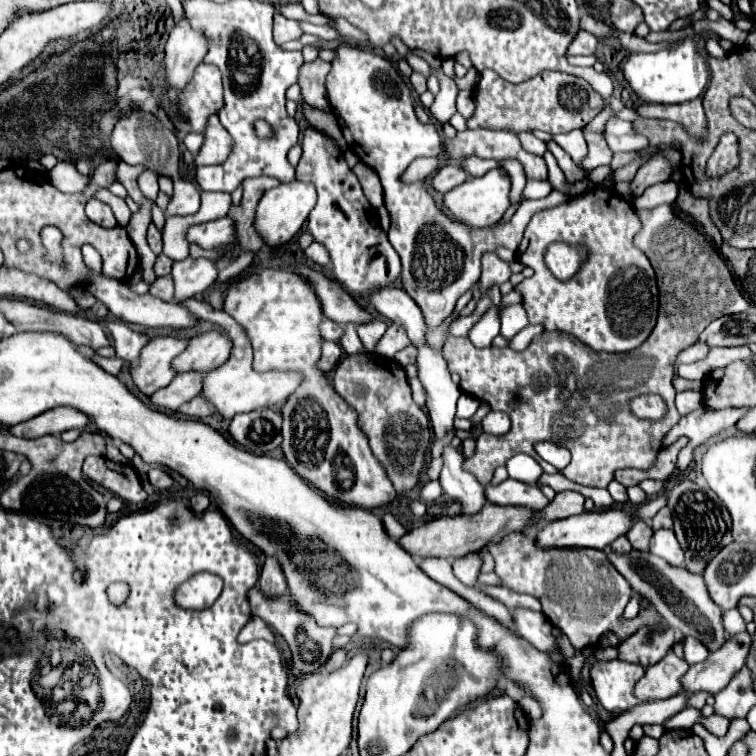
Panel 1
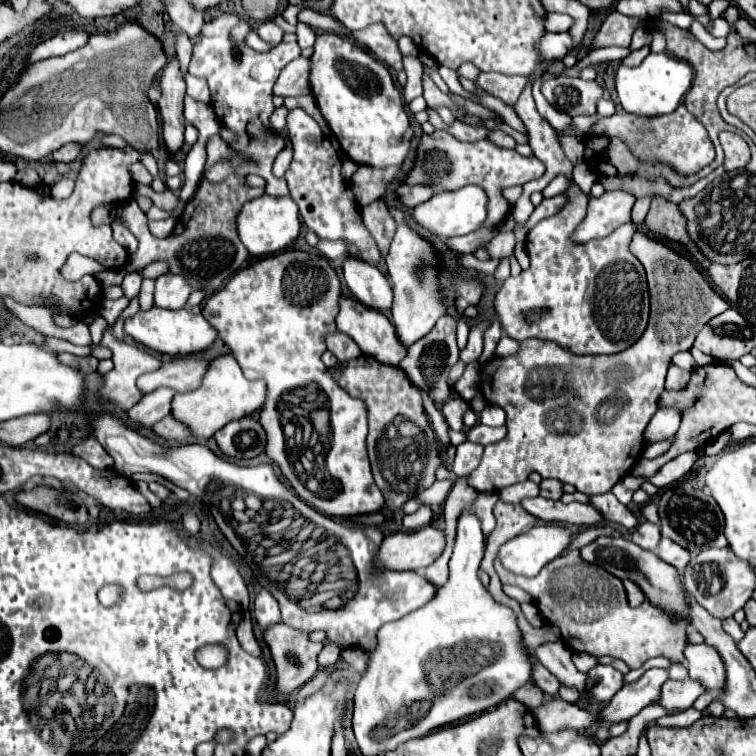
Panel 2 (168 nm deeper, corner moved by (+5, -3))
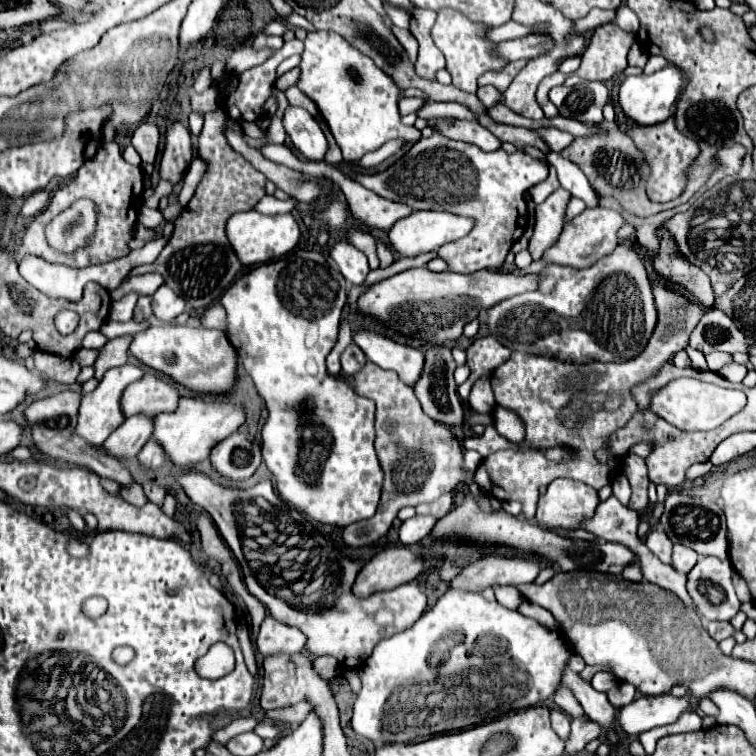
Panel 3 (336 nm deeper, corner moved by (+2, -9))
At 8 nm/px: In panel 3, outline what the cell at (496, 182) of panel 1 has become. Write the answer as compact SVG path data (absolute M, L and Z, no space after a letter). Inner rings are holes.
M414 211L412 215L404 217L402 221L398 221L388 237L392 247L402 255L402 257L416 257L420 253L428 253L428 251L436 251L446 243L452 243L456 239L462 239L464 235L468 235L474 227L474 219L464 217L464 215L454 215L448 211Z

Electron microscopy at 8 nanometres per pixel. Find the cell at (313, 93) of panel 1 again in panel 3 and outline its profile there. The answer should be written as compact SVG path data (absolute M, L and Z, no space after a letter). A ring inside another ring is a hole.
M294 67L294 69L290 69L288 73L284 73L284 75L280 75L280 77L276 79L276 87L278 87L280 91L286 91L286 89L298 85L298 79L300 79L300 67Z

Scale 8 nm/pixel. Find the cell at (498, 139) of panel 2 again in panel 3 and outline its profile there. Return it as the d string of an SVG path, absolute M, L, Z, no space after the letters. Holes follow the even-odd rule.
M444 119L438 121L438 133L456 139L456 141L464 141L464 143L472 143L484 151L496 151L502 147L502 141L498 137L494 137L486 127L482 127L480 123L470 123L470 121L458 121L454 119L452 123L446 123Z

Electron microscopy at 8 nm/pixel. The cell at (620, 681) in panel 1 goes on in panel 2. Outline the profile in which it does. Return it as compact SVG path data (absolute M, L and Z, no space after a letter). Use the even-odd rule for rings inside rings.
M597 665L587 675L593 685L591 693L597 701L603 701L603 703L611 701L611 697L623 687L623 675L611 665Z

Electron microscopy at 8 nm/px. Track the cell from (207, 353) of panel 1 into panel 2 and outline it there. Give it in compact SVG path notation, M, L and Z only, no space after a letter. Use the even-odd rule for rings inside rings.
M177 357L165 361L157 371L141 375L137 387L143 395L159 387L169 387L175 393L187 393L197 389L205 371L207 371L207 361L193 357Z

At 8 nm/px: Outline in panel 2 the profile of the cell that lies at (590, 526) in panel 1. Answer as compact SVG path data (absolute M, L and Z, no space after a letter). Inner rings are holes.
M545 523L503 543L497 559L511 573L535 577L549 561L563 555L569 543L571 531L567 527Z

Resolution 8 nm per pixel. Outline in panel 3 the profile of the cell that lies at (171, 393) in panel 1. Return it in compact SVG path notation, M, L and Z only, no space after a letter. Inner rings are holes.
M132 415L104 441L104 449L116 457L134 457L140 453L152 433L154 417Z

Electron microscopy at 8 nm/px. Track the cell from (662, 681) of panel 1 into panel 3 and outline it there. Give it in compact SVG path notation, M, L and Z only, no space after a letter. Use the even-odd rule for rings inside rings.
M580 715L580 717L572 719L572 733L570 733L570 739L566 743L566 755L574 755L574 753L584 751L584 747L592 739L602 737L602 733L604 733L602 727L586 715Z

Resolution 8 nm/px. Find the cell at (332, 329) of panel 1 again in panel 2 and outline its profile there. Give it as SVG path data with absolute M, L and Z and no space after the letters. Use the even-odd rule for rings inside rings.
M333 333L333 335L327 335L327 349L341 361L341 363L347 363L355 357L361 355L361 349L359 345L355 345L355 341L351 341L351 337L347 337L345 333Z

